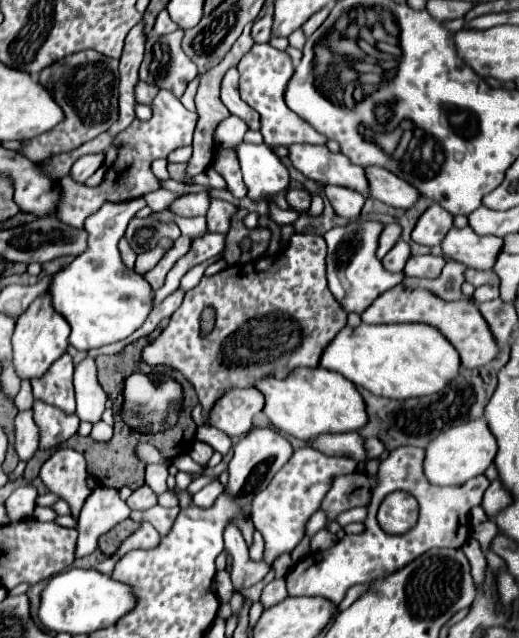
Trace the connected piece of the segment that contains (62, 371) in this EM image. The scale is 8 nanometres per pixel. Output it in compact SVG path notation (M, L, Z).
M65 353L61 359L57 359L49 373L41 377L41 381L31 381L33 385L33 397L55 405L67 415L75 413L75 391L73 391L74 364L71 357Z

